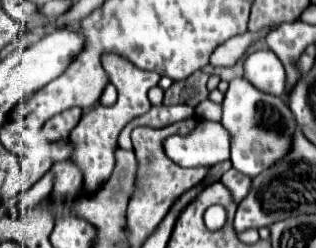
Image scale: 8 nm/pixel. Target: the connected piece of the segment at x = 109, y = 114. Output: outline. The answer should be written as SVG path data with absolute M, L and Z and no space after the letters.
M107 52L101 56L103 68L109 74L109 80L113 86L117 86L119 98L113 106L93 106L91 112L83 114L81 122L73 128L71 132L71 140L75 142L75 152L71 156L71 160L83 170L83 178L85 178L85 188L89 192L95 192L97 188L101 188L107 180L107 176L111 176L113 166L115 166L115 148L117 148L117 136L119 132L125 128L127 122L131 122L133 118L149 112L149 98L147 92L149 88L157 86L161 76L157 72L145 72L139 70L135 64L131 64L127 58L117 56L113 52Z

